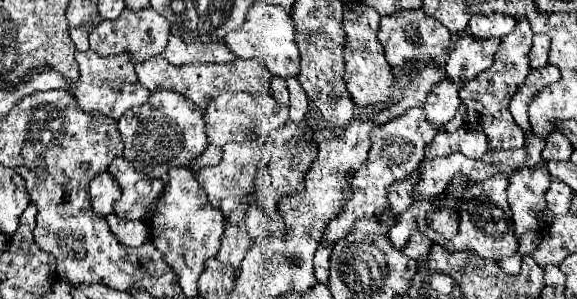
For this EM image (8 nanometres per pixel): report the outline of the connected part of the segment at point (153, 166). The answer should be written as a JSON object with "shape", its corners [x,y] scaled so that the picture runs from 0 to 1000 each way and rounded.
{"shape":[[[305,304],[263,311],[246,358],[222,371],[222,385],[205,405],[205,431],[211,445],[215,532],[239,579],[270,599],[288,599],[302,559],[322,559],[360,492],[350,371]]]}

